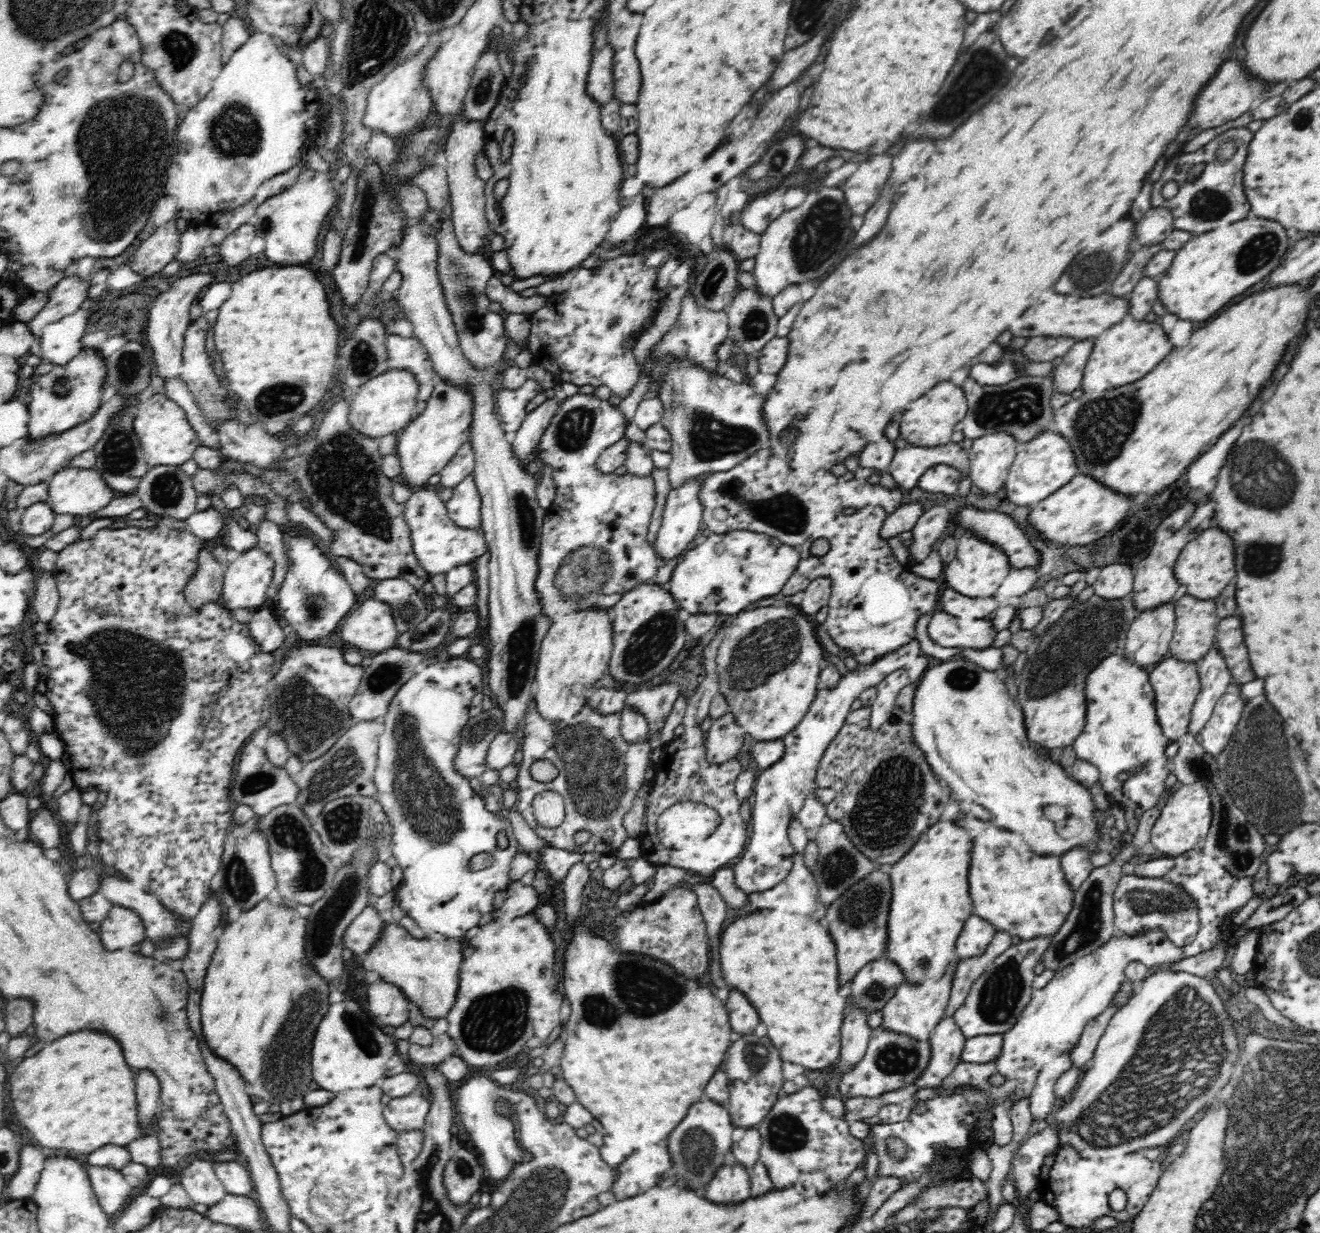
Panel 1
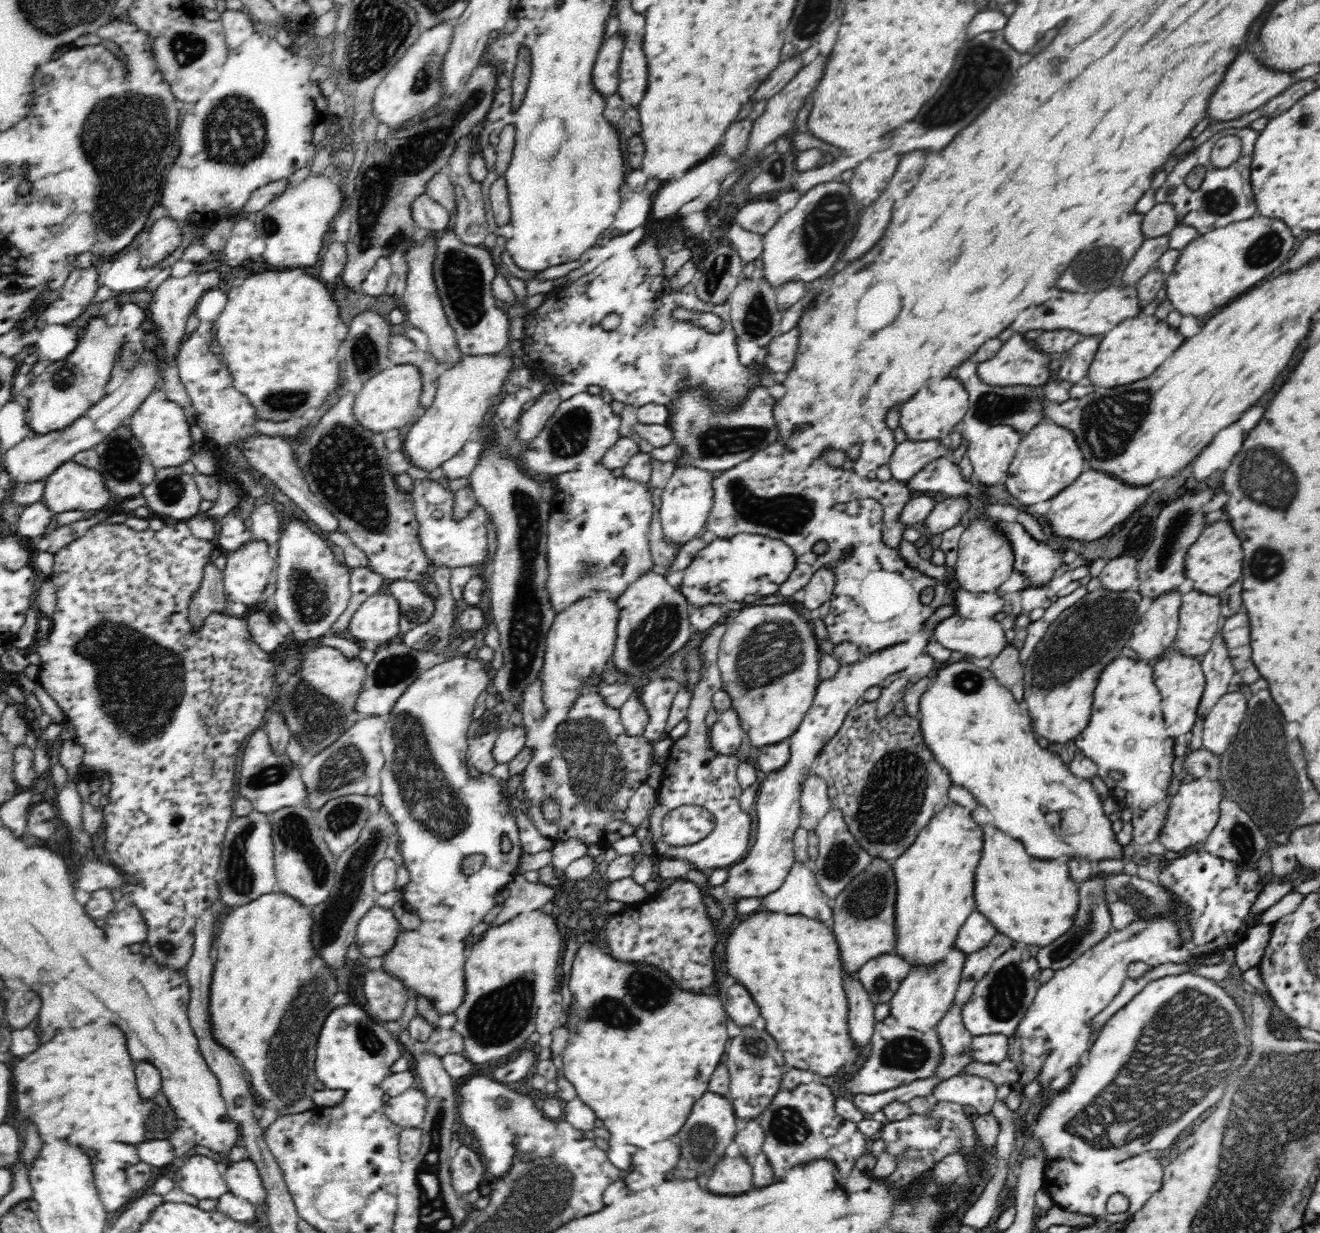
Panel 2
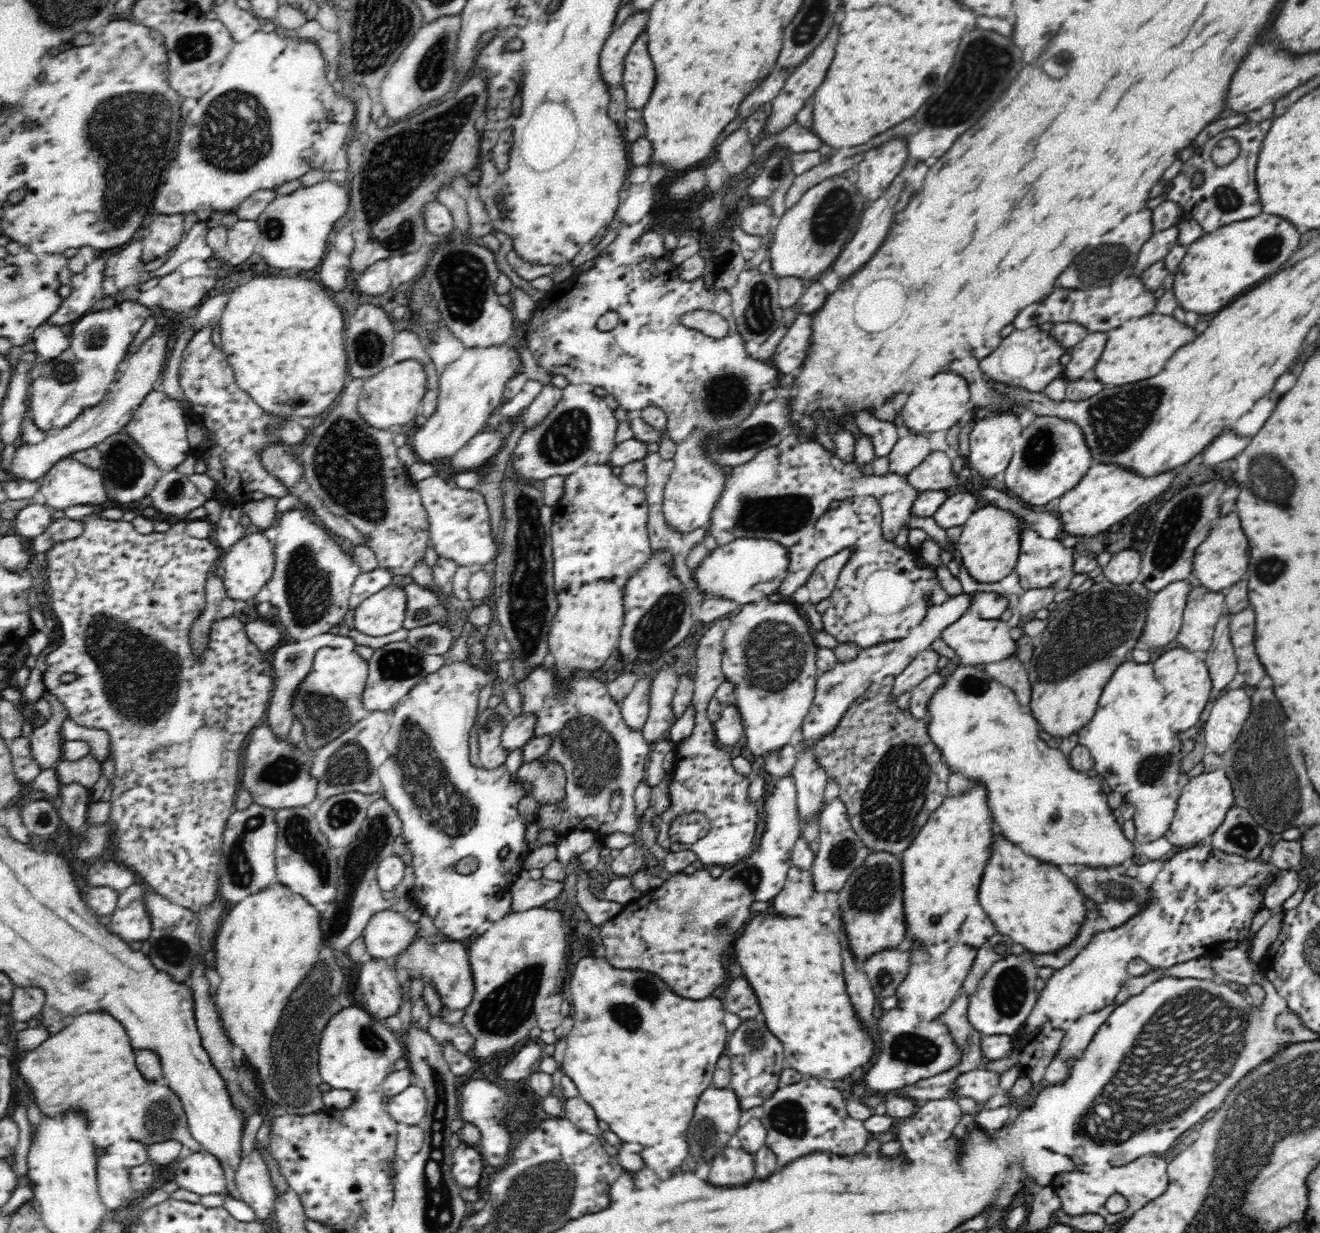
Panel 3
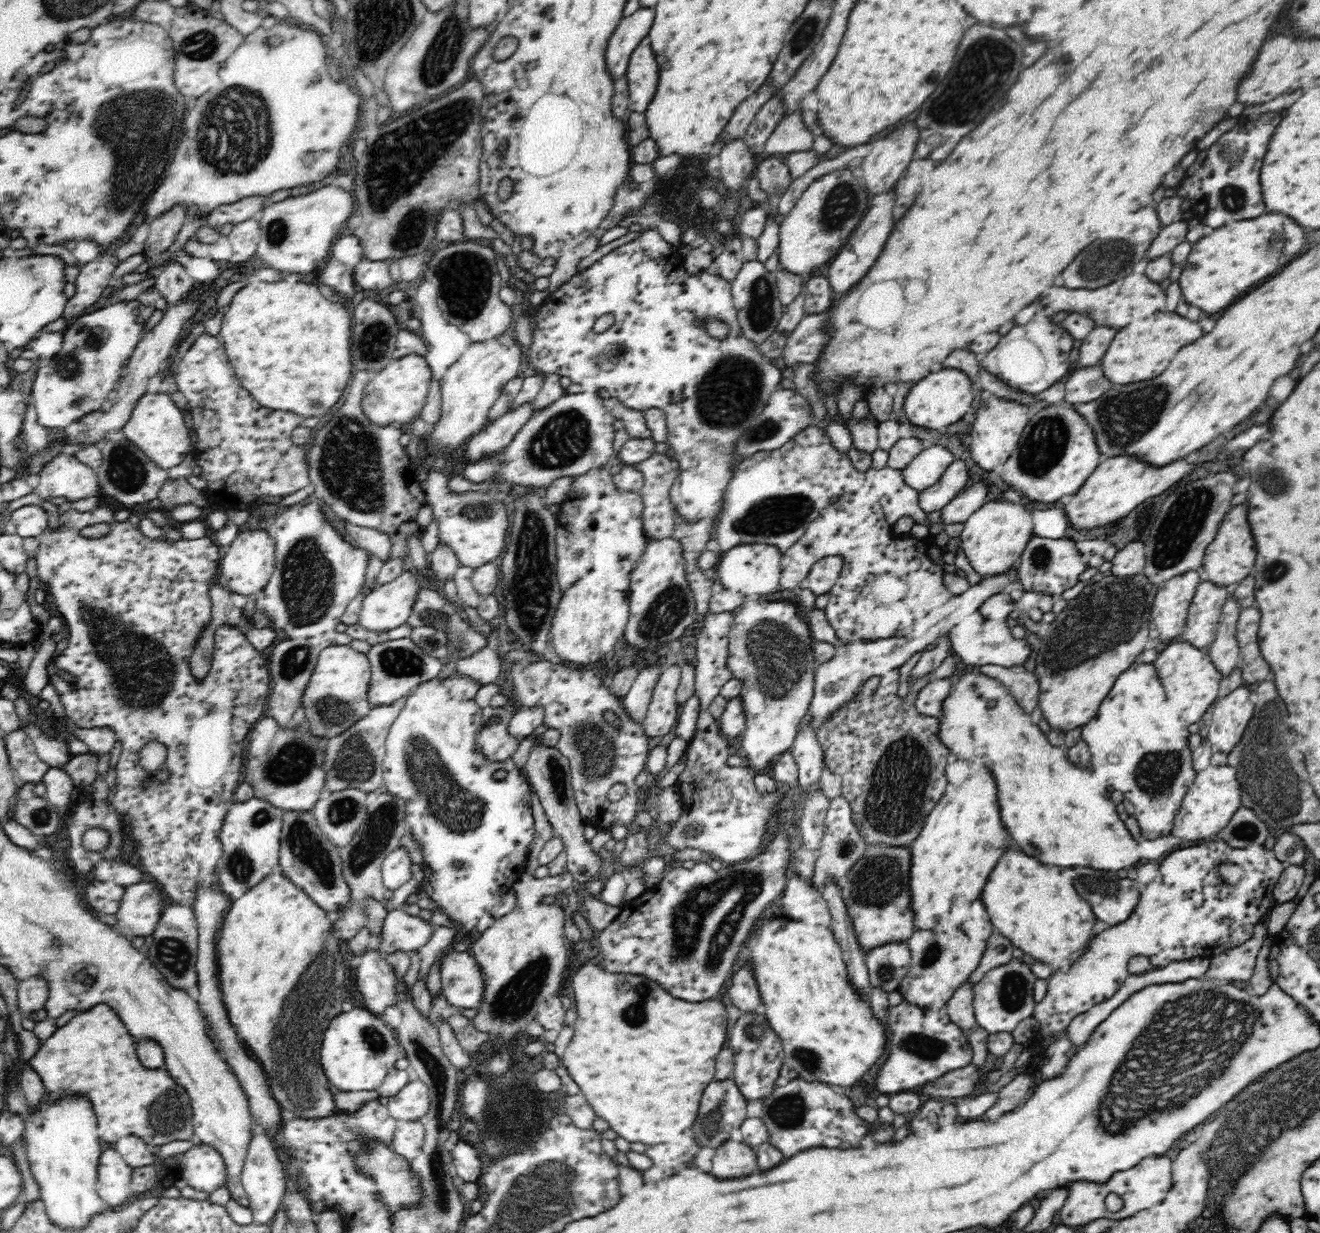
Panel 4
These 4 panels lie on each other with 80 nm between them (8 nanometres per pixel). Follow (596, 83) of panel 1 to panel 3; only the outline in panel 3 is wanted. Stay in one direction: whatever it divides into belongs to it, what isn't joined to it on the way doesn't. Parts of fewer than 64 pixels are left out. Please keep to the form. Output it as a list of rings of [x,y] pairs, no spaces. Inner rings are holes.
[[[647,11],[635,12],[620,27],[614,29],[606,39],[601,50],[598,69],[600,69],[602,81],[609,90],[621,85],[626,52],[630,50],[640,30],[646,28],[646,18]]]

